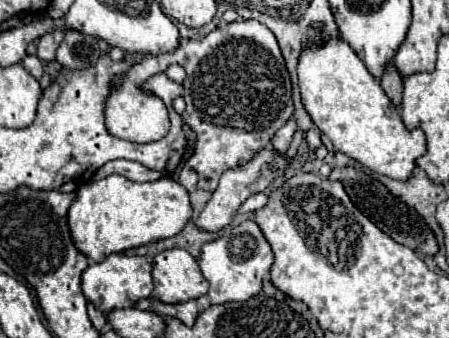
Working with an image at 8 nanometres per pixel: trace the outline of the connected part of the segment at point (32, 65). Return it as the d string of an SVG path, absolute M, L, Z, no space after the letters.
M27 55L21 65L23 65L35 79L41 79L41 75L43 75L43 65L41 65L41 61L39 61L37 57L33 57L33 55L29 57L29 55Z

